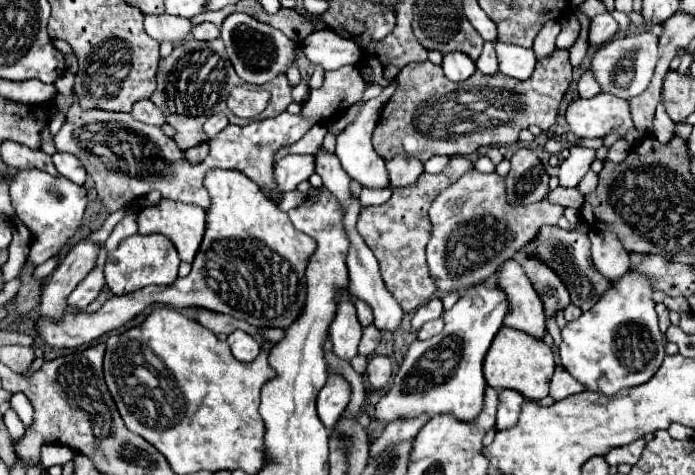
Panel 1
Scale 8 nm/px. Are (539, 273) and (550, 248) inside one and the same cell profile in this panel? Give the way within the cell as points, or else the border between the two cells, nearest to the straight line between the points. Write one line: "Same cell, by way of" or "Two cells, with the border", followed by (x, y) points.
Two cells, with the border (522, 257), (533, 257), (539, 262), (545, 263), (554, 273), (557, 273), (562, 283), (568, 288), (571, 304)

